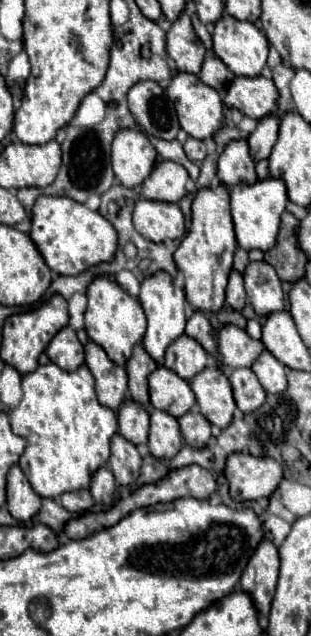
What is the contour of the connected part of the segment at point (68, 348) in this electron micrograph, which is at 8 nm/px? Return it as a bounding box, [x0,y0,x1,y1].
[45,327,83,371]

